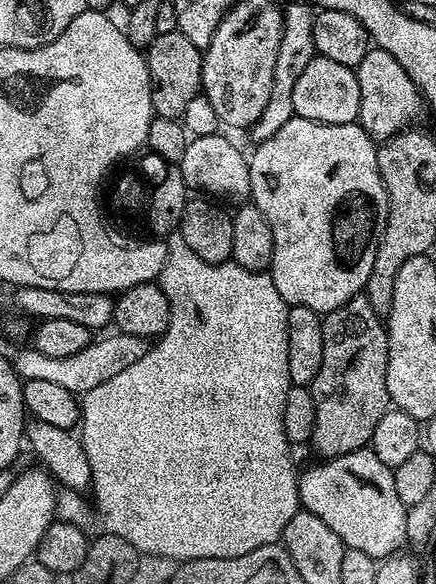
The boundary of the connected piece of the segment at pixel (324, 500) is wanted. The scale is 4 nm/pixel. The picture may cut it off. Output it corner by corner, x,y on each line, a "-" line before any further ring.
368,448
347,455
322,460
321,465
302,468
297,478
301,509
311,515
319,515
346,549
363,551
367,555
384,559
392,557
405,541
409,529
407,507
395,491
393,470
379,463

